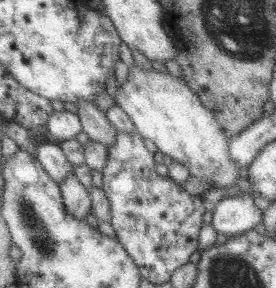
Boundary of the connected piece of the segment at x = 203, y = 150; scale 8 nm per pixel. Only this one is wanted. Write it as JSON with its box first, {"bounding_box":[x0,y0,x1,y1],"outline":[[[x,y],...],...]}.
{"bounding_box":[116,65,238,190],"outline":[[[132,65],[128,70],[126,81],[117,87],[116,104],[129,116],[135,130],[143,139],[152,141],[157,150],[168,155],[171,161],[188,167],[190,180],[193,182],[204,180],[210,184],[209,189],[222,190],[236,184],[238,166],[232,162],[232,158],[228,154],[229,139],[224,136],[214,114],[199,101],[198,96],[188,88],[182,78],[173,77],[168,72],[145,70]]]}

